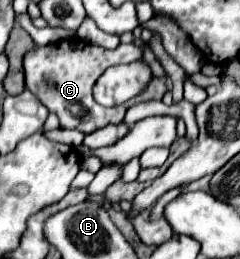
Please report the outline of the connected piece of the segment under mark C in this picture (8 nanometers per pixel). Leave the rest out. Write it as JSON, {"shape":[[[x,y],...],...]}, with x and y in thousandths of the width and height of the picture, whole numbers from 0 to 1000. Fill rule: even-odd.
{"shape":[[[292,143],[225,174],[192,181],[142,181],[100,212],[100,282],[108,282],[108,344],[133,351],[167,398],[192,405],[200,429],[233,436],[250,452],[250,490],[267,498],[325,498],[342,514],[383,514],[400,498],[425,498],[458,475],[500,475],[517,459],[517,436],[533,413],[617,390],[617,382],[675,382],[692,351],[717,344],[717,305],[700,290],[683,297],[633,297],[608,344],[575,367],[550,375],[542,390],[492,405],[492,413],[425,413],[392,390],[383,375],[383,336],[408,313],[408,297],[458,259],[458,251],[500,251],[500,243],[558,243],[592,236],[592,189],[567,174],[492,174],[475,197],[375,174],[342,158],[333,143]]]}

